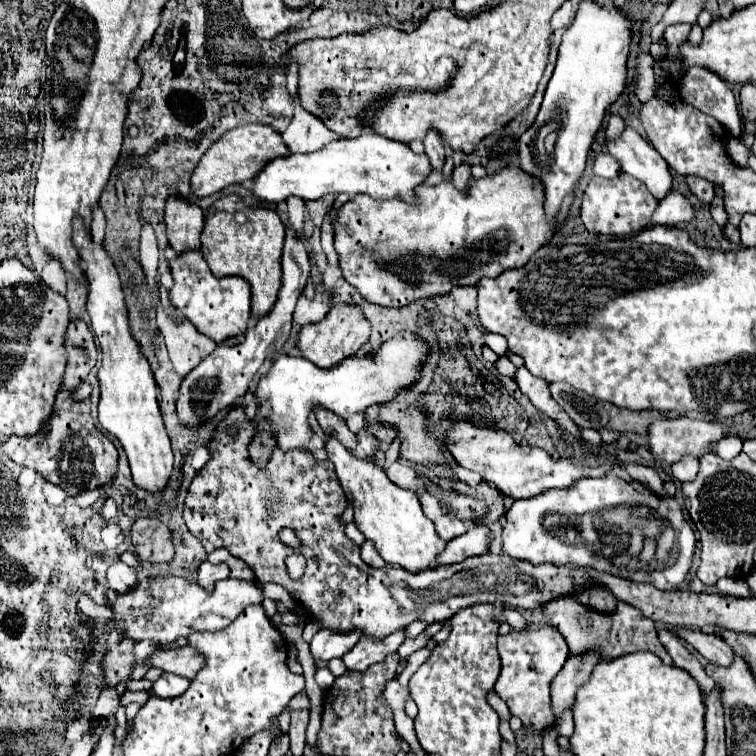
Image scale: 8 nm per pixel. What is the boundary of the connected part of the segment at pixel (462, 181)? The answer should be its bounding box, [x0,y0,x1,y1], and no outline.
[452,164,472,190]

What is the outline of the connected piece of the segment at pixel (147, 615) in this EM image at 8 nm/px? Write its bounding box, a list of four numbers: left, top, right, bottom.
[108,578,262,644]

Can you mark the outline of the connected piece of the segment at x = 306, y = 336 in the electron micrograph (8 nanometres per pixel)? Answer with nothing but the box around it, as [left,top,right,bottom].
[298,304,370,368]

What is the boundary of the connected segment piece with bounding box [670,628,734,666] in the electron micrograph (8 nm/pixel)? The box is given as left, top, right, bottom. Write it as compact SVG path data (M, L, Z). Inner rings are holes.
M670 628L678 638L686 640L700 656L704 656L708 662L726 666L730 664L734 652L730 652L730 646L718 636L718 634L706 634L700 630L688 630L688 628Z

